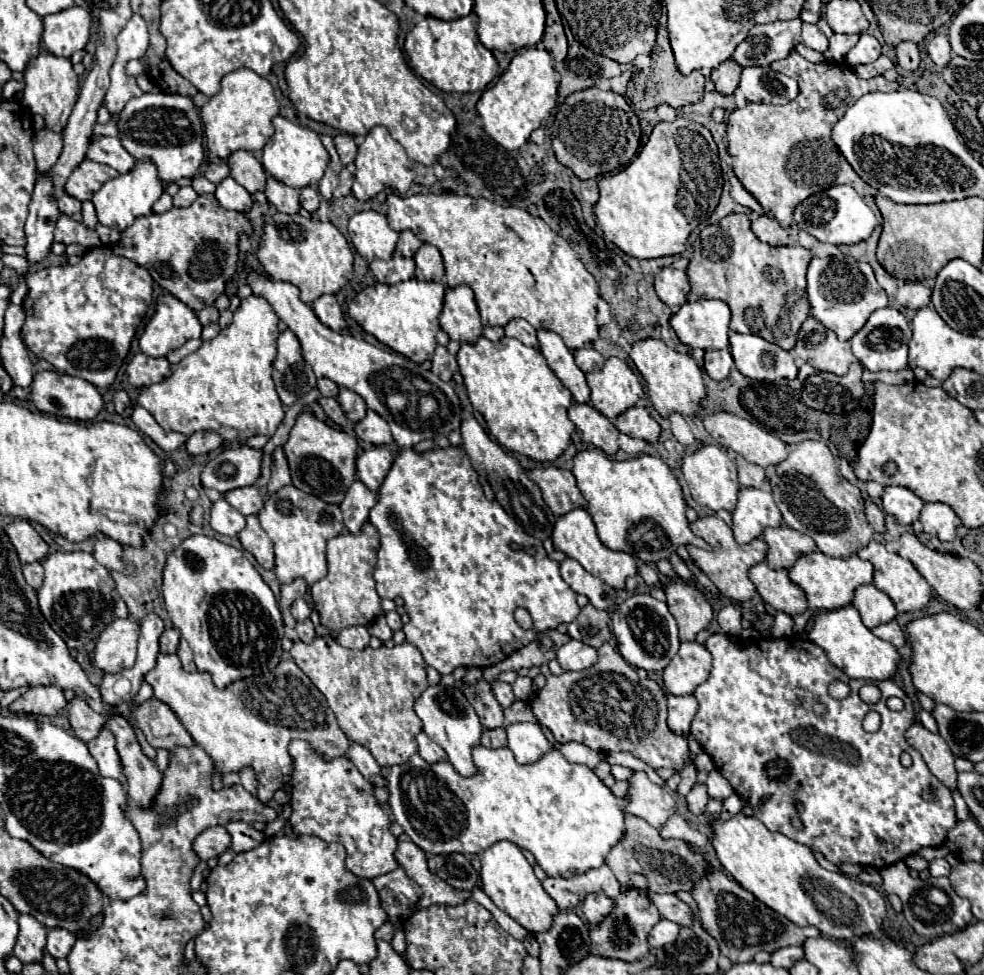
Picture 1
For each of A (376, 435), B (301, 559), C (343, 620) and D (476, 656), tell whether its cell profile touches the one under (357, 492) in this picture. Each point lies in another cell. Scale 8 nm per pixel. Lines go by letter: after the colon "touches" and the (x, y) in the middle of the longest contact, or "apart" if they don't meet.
A: apart
B: touches (342, 516)
C: touches (359, 532)
D: touches (372, 507)

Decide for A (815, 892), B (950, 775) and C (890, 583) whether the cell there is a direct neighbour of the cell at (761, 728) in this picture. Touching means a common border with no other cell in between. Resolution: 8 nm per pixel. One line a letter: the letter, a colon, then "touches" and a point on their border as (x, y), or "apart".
A: touches (782, 833)
B: touches (924, 759)
C: apart

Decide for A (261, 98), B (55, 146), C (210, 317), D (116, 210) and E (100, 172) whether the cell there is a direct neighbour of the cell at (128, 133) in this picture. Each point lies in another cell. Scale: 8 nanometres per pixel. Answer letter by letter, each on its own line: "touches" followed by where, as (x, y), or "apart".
A: touches (203, 131)
B: apart
C: apart
D: touches (154, 166)
E: apart

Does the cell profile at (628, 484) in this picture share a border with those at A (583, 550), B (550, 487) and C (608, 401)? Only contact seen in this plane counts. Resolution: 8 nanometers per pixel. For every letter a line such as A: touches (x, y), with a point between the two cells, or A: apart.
A: touches (605, 544)
B: touches (578, 488)
C: apart

